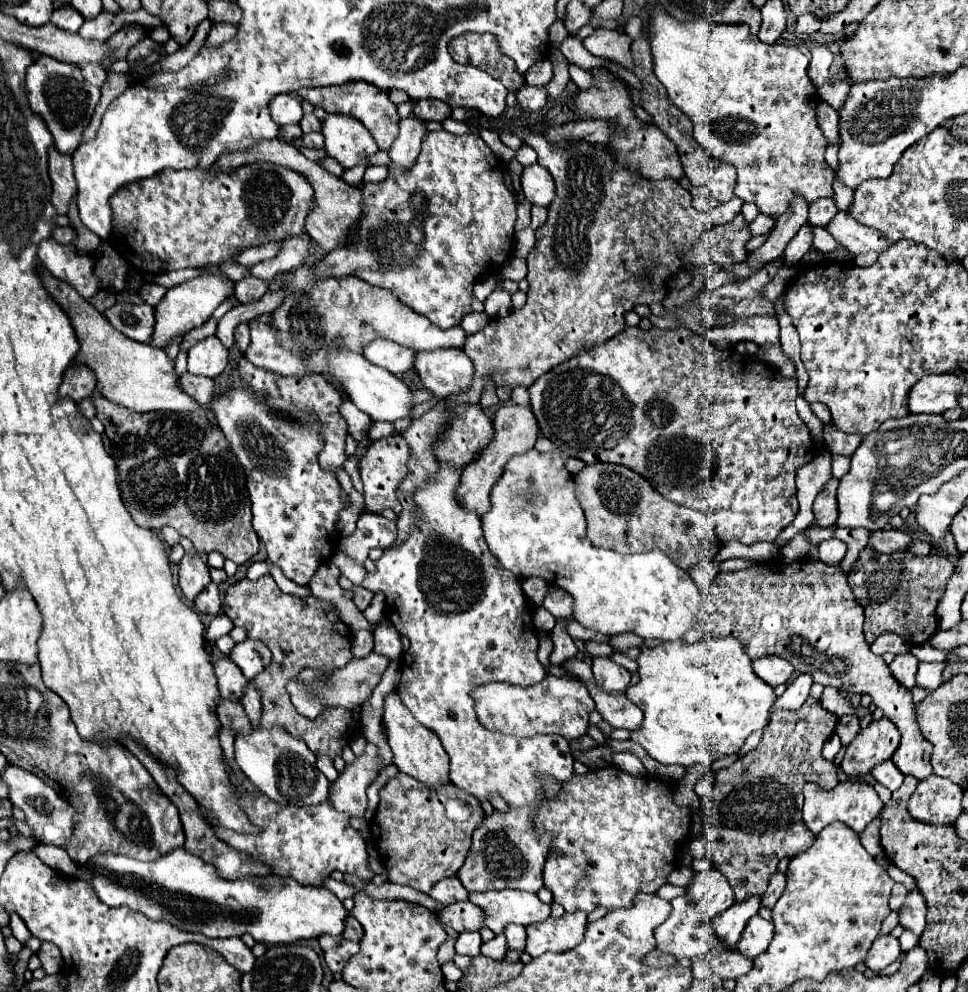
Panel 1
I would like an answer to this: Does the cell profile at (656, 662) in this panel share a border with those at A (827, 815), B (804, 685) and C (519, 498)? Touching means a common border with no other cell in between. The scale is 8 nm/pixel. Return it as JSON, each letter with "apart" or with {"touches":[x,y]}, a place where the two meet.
{"A":"apart","B":{"touches":[772,704]},"C":{"touches":[671,641]}}

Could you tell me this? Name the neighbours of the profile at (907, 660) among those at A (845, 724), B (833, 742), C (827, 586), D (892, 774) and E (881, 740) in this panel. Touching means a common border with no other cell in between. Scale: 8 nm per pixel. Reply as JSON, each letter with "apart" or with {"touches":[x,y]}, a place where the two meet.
{"A":"apart","B":"apart","C":{"touches":[897,680]},"D":"apart","E":"apart"}

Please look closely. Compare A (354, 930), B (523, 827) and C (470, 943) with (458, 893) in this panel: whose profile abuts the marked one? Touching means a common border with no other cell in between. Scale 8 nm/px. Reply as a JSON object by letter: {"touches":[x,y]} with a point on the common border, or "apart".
{"A":"apart","B":{"touches":[462,884]},"C":"apart"}

